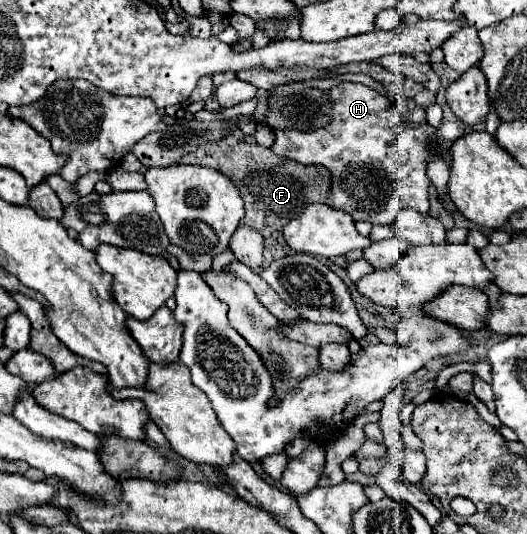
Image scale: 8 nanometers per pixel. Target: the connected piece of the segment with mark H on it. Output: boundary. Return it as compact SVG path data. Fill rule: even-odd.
M341 81L331 89L329 97L333 103L333 115L329 125L313 131L275 129L275 143L271 151L279 157L293 159L303 165L325 167L331 173L329 205L349 213L355 221L369 221L371 225L391 225L397 219L399 211L405 207L427 213L431 187L431 181L427 177L427 163L431 157L443 157L443 149L437 143L437 131L427 123L419 127L409 127L401 113L395 111L393 99L387 93L379 93L361 83Z

